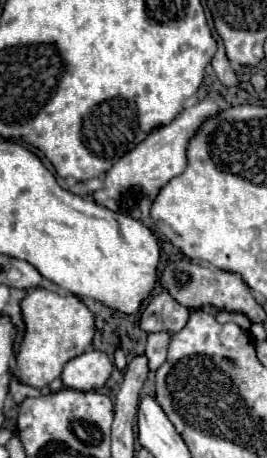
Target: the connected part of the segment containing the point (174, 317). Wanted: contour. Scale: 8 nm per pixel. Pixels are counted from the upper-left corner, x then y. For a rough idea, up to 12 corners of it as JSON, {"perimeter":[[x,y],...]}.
{"perimeter":[[166,291],[142,307],[144,333],[178,333],[190,309]]}

